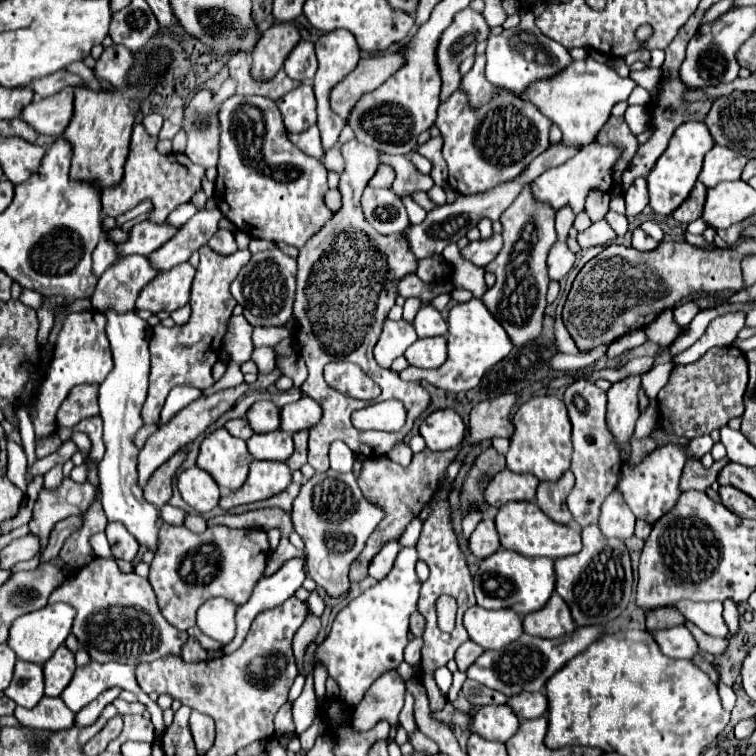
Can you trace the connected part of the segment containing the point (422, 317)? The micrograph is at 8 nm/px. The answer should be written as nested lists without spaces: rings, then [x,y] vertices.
[[[432,306],[418,310],[416,320],[414,320],[414,328],[416,328],[418,338],[432,338],[432,336],[446,334],[446,322],[444,322],[442,314]]]

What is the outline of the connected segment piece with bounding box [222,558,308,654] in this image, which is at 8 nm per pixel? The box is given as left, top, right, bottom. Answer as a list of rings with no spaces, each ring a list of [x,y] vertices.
[[[292,558],[276,574],[262,578],[256,584],[250,600],[238,608],[238,612],[236,612],[236,624],[238,624],[236,636],[230,644],[226,644],[222,648],[222,654],[232,654],[236,648],[240,648],[240,644],[244,642],[244,638],[250,630],[252,620],[260,612],[270,610],[270,608],[286,602],[290,596],[294,596],[294,592],[302,586],[306,576],[308,576],[306,574],[306,560],[304,558]]]

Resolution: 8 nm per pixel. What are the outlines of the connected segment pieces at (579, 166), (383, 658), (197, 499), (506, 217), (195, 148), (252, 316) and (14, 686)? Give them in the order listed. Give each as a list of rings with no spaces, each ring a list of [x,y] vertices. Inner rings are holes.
[[[596,141],[590,143],[582,148],[582,152],[578,156],[574,156],[574,160],[568,160],[566,164],[558,166],[558,168],[550,168],[550,172],[544,172],[538,180],[534,180],[532,196],[536,202],[548,204],[554,212],[558,212],[562,206],[570,206],[576,216],[584,210],[584,202],[586,202],[586,196],[590,190],[602,190],[602,192],[610,190],[612,182],[606,182],[606,178],[612,176],[614,164],[620,156],[622,156],[622,148],[618,148],[614,144],[604,146]]]
[[[402,548],[402,550],[400,550],[400,552],[398,552],[398,556],[396,556],[396,562],[394,562],[394,568],[392,568],[392,572],[390,572],[390,574],[388,574],[388,576],[386,576],[386,578],[384,578],[384,580],[382,580],[382,582],[378,582],[378,584],[374,584],[374,586],[372,586],[372,588],[368,588],[368,590],[366,590],[366,592],[362,592],[362,594],[360,594],[360,596],[358,596],[358,598],[354,598],[354,600],[352,600],[352,602],[350,602],[350,604],[348,604],[348,606],[346,606],[346,608],[342,608],[342,610],[340,610],[340,612],[338,612],[338,616],[336,616],[336,620],[334,620],[334,624],[332,624],[332,630],[330,630],[330,634],[328,634],[328,636],[326,636],[326,640],[324,640],[324,642],[322,642],[322,644],[320,644],[320,646],[318,646],[318,650],[316,650],[315,658],[313,661],[313,668],[312,668],[311,672],[308,674],[308,676],[306,676],[306,686],[304,686],[304,692],[302,692],[302,694],[300,694],[300,698],[298,698],[298,700],[296,700],[296,704],[294,704],[294,724],[296,724],[296,732],[298,732],[298,734],[302,734],[302,732],[304,732],[304,730],[306,730],[306,728],[308,728],[308,726],[312,725],[312,723],[313,723],[313,721],[318,713],[317,698],[316,698],[314,686],[313,686],[313,670],[314,670],[314,667],[317,663],[324,662],[324,664],[326,664],[326,668],[328,668],[328,674],[330,674],[330,676],[332,676],[332,678],[334,678],[334,680],[336,680],[336,682],[338,682],[338,686],[340,686],[340,692],[342,692],[342,700],[344,700],[344,702],[346,702],[346,704],[348,704],[348,706],[350,706],[350,708],[354,708],[354,706],[358,706],[358,704],[360,704],[360,700],[362,700],[362,696],[364,696],[364,692],[366,692],[366,690],[368,690],[368,688],[370,688],[370,686],[372,686],[372,682],[374,682],[374,680],[376,680],[376,678],[378,678],[378,676],[380,676],[380,674],[382,674],[382,672],[388,672],[388,670],[394,670],[394,668],[398,668],[398,664],[400,664],[400,662],[402,662],[402,660],[404,660],[404,656],[402,656],[402,652],[404,652],[404,646],[406,646],[406,642],[408,642],[408,618],[410,618],[410,614],[412,614],[412,612],[414,612],[414,610],[416,610],[416,604],[418,604],[418,596],[420,596],[420,586],[422,586],[422,582],[420,582],[420,580],[418,580],[418,576],[416,576],[416,572],[414,572],[414,566],[416,566],[416,562],[418,562],[418,550],[416,550],[416,548]]]
[[[198,466],[182,470],[182,474],[178,476],[178,490],[184,502],[200,514],[206,514],[216,508],[220,500],[218,484],[206,470]]]
[[[530,186],[522,190],[514,204],[502,214],[500,222],[504,228],[504,248],[496,260],[484,268],[486,272],[496,274],[496,284],[484,294],[484,304],[502,324],[512,344],[522,346],[534,340],[542,330],[546,288],[550,282],[546,272],[546,256],[556,242],[556,230],[554,220],[550,220],[550,208],[534,208],[534,200],[530,200]]]
[[[200,90],[184,110],[182,128],[188,134],[184,154],[202,168],[218,164],[218,102],[208,90]]]
[[[272,248],[258,252],[250,258],[250,262],[240,270],[236,280],[230,286],[232,296],[244,308],[244,318],[252,326],[282,326],[292,316],[294,304],[294,276],[296,276],[296,260],[286,256],[282,250]]]
[[[18,660],[14,668],[14,678],[4,694],[14,700],[18,706],[34,708],[38,700],[44,696],[44,674],[38,664]]]

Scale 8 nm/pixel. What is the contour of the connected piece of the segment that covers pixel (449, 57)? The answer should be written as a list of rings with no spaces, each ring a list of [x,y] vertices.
[[[464,8],[458,12],[452,20],[452,24],[442,32],[436,46],[436,64],[442,78],[442,96],[440,100],[446,100],[454,90],[458,90],[462,74],[460,64],[464,58],[472,56],[476,52],[476,44],[484,38],[488,38],[490,28],[484,24],[484,16]]]

